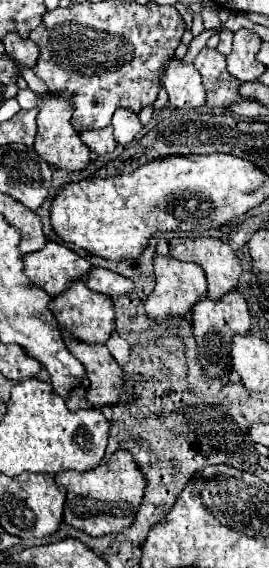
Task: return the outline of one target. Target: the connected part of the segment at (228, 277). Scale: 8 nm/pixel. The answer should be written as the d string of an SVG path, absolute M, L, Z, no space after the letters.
M175 238L169 242L171 258L195 262L207 276L209 298L219 302L227 292L237 288L241 262L229 244L217 238Z

